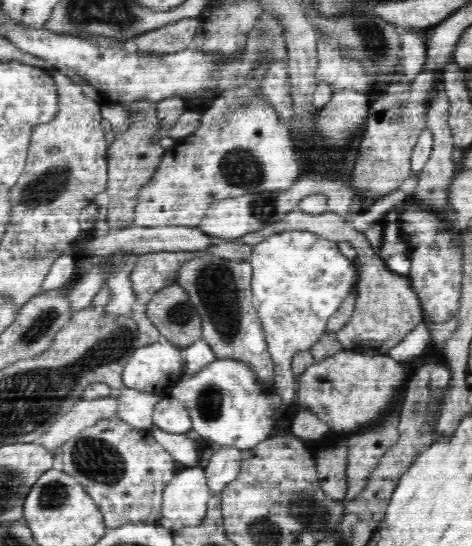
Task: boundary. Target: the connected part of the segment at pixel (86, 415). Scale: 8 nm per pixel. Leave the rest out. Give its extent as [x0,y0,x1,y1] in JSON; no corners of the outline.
[33,393,118,452]

